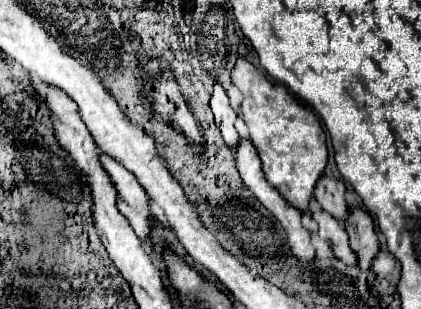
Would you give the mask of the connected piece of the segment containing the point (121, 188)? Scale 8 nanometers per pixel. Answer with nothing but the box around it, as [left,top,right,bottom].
[100,152,150,238]

